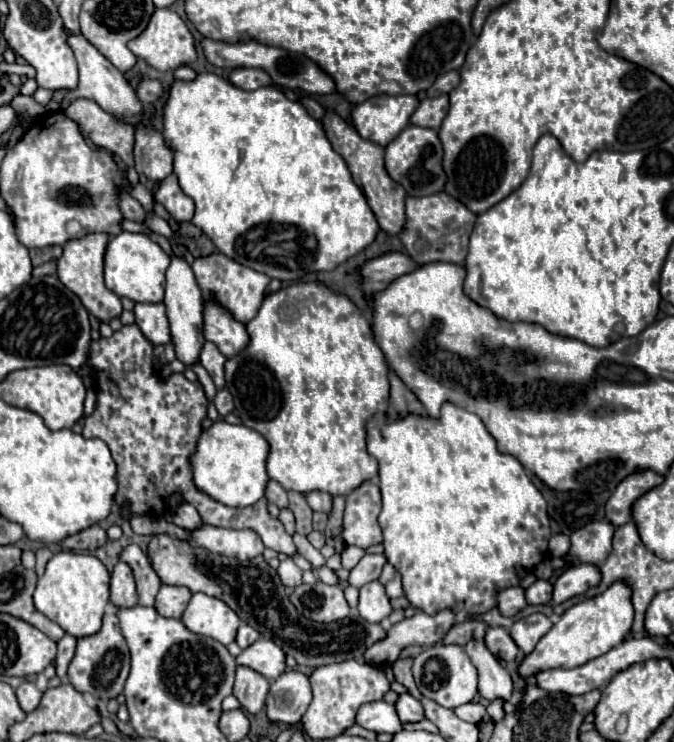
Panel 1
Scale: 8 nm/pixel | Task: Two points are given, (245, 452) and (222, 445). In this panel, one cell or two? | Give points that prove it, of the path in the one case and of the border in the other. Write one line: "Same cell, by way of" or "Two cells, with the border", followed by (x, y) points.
Same cell, by way of (232, 453)

